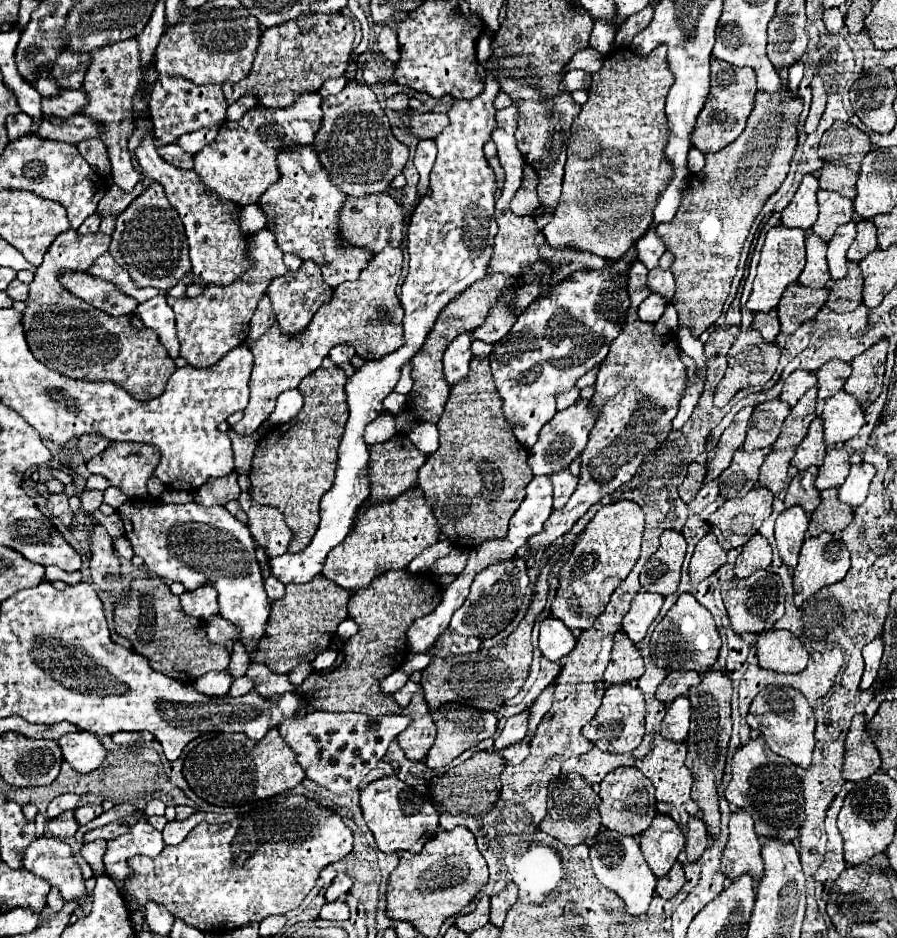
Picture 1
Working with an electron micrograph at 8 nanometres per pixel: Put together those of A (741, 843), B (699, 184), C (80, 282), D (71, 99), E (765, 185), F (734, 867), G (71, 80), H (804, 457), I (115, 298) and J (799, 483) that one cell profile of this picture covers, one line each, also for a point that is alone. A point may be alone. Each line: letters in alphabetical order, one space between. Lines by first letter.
A F
B E
C I
D
G
H
J

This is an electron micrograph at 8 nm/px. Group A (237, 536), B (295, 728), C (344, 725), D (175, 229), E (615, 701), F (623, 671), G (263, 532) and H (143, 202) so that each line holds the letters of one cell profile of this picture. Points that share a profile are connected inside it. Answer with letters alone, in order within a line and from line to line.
A
B C
D H
E
F
G

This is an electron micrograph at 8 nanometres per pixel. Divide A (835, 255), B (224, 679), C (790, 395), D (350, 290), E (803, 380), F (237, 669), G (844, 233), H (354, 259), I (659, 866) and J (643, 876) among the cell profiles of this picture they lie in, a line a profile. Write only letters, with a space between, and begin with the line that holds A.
A G
B
C E
D
F
H
I
J

